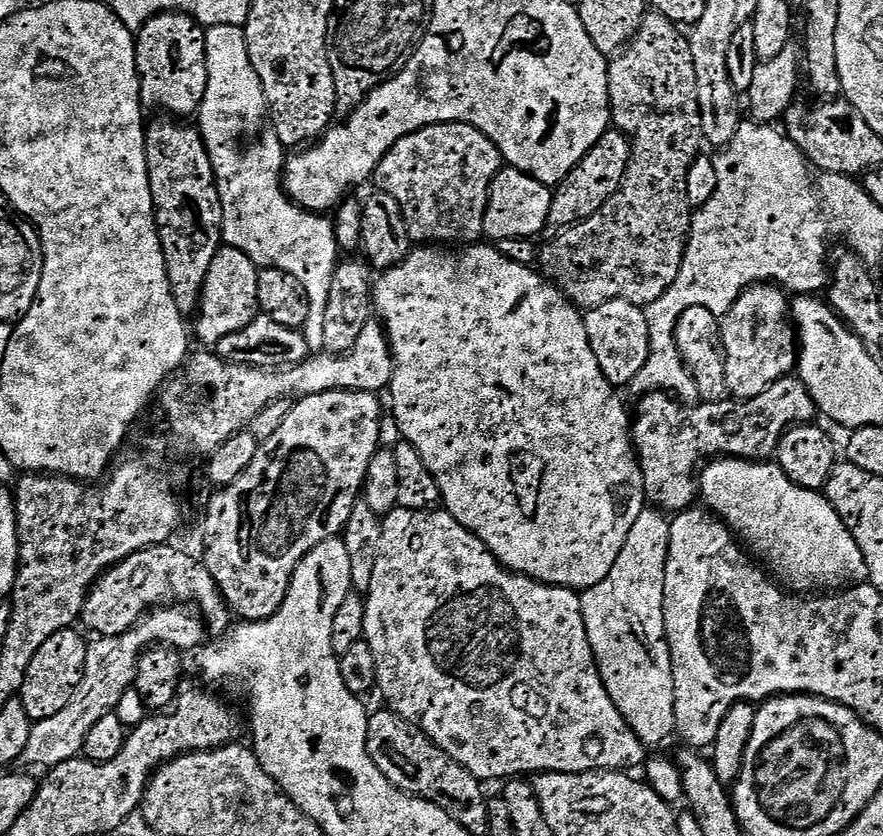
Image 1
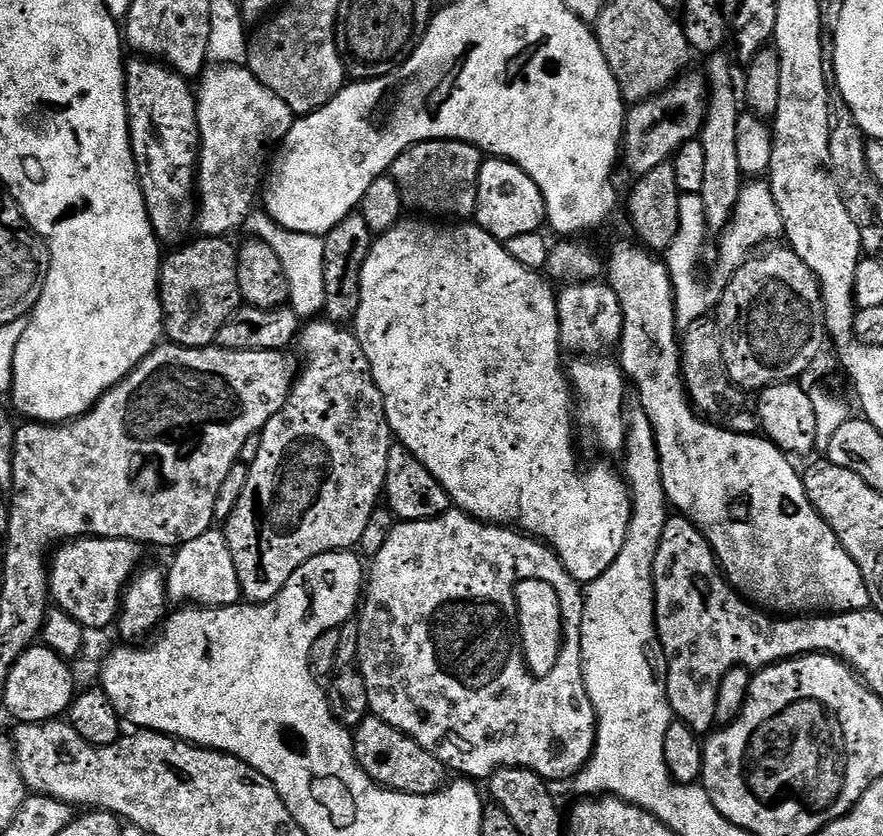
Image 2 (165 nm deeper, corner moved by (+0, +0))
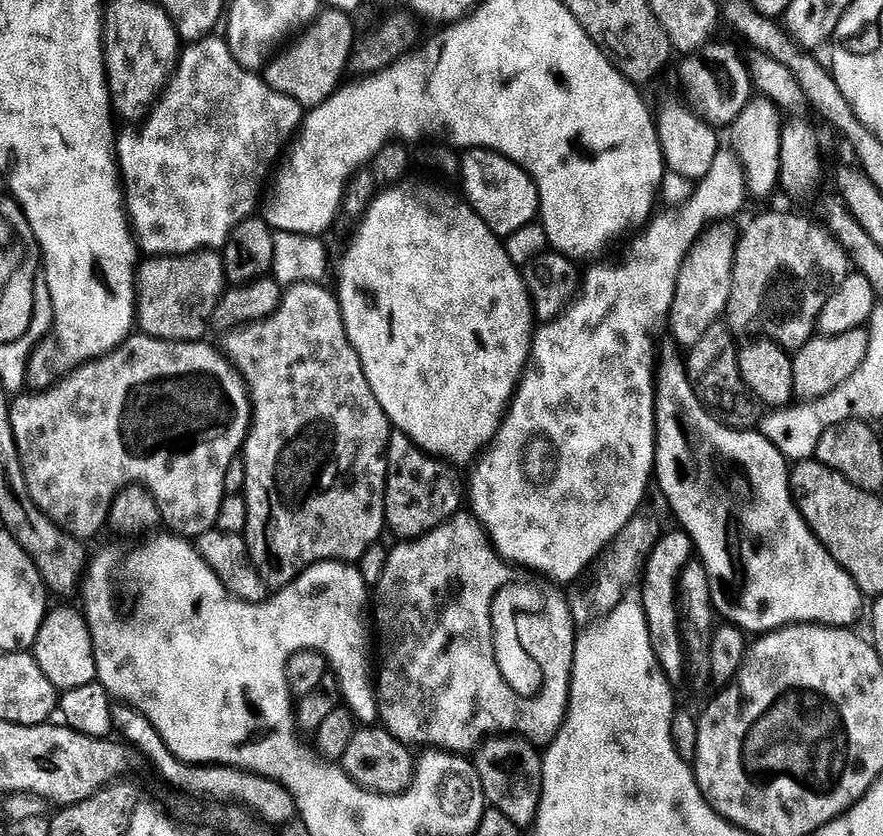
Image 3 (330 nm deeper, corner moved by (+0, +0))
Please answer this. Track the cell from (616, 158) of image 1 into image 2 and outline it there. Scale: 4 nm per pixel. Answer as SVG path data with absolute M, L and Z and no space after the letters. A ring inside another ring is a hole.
M681 75L676 83L663 88L657 96L635 101L625 111L622 168L632 178L645 176L654 166L669 163L684 144L697 139L704 129L708 85L703 75L688 75Z

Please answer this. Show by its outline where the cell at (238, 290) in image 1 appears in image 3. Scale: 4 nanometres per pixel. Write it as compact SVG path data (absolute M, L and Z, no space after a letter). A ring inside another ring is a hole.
M201 250L186 256L153 256L145 261L138 268L139 331L159 340L203 341L210 332L214 310L226 291L223 255L216 250Z

